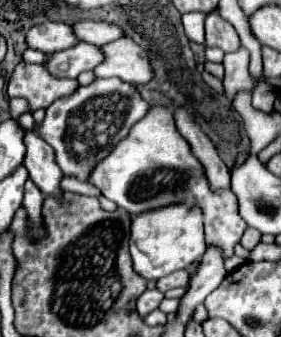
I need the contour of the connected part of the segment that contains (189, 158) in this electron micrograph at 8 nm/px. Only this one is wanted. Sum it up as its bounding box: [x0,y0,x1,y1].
[92,105,248,259]

